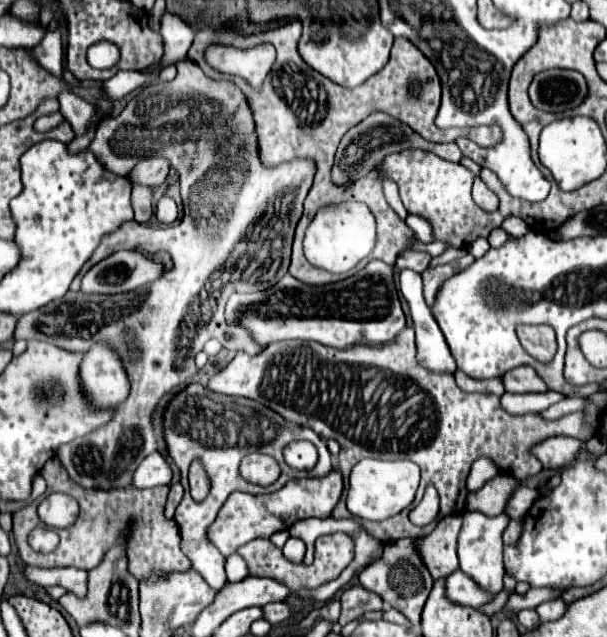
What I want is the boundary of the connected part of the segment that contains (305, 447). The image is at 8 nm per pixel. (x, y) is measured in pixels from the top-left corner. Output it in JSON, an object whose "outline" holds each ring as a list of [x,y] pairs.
{"outline":[[[307,441],[287,445],[283,455],[285,455],[285,461],[295,469],[311,469],[315,465],[315,459],[317,459],[315,447]]]}

